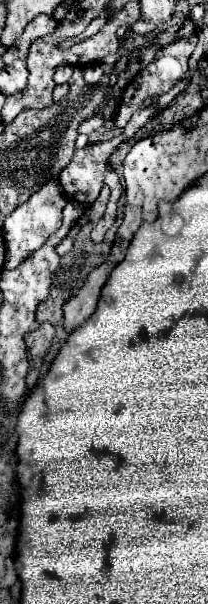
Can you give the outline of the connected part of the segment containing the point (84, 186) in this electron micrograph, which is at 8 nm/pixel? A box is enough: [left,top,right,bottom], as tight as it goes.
[59,107,155,203]

